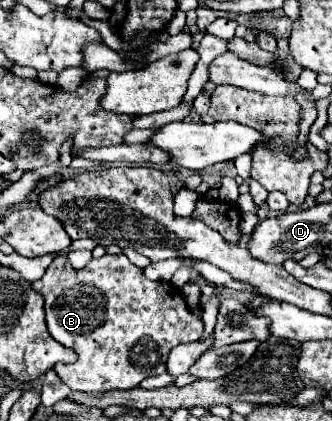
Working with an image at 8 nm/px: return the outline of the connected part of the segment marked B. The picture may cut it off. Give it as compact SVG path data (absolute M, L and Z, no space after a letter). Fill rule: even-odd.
M57 255L51 265L47 267L43 279L35 281L33 283L33 289L37 289L37 293L41 293L45 297L45 313L47 313L47 327L49 327L49 333L55 341L59 341L61 345L65 347L71 347L75 353L77 353L77 361L71 363L71 365L55 365L55 373L61 377L61 381L73 389L73 391L111 391L111 389L133 389L133 387L139 387L139 383L147 377L155 377L155 375L161 375L167 371L167 357L169 357L169 351L177 345L183 345L183 343L193 343L201 337L203 333L203 323L201 319L189 309L189 305L185 303L181 291L177 287L173 287L171 283L163 283L163 281L149 281L143 271L139 267L135 267L125 255L103 255L101 259L91 259L83 269L75 271L71 265L69 265L69 259L65 255Z

